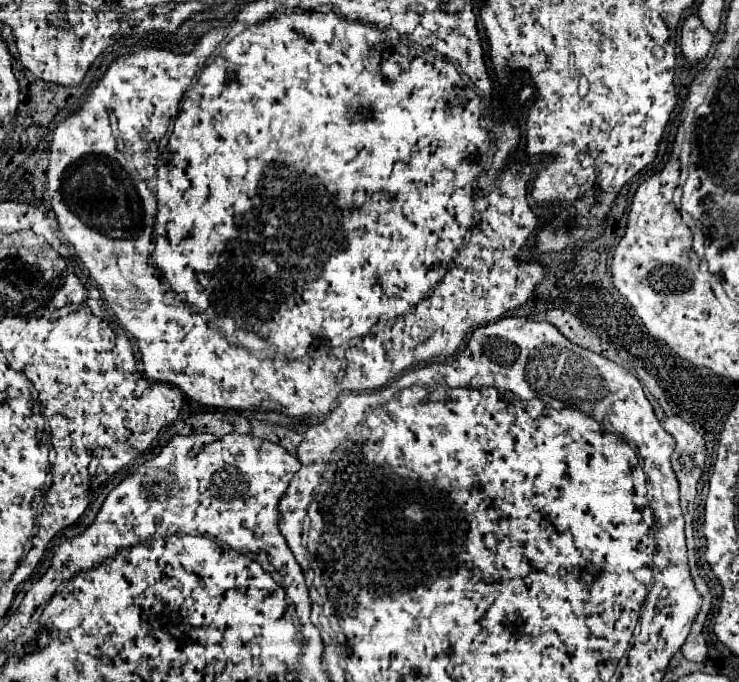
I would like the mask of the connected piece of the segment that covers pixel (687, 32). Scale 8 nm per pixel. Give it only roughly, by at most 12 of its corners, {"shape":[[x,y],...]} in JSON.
{"shape":[[696,15],[682,25],[682,55],[698,65],[712,47],[712,35]]}

